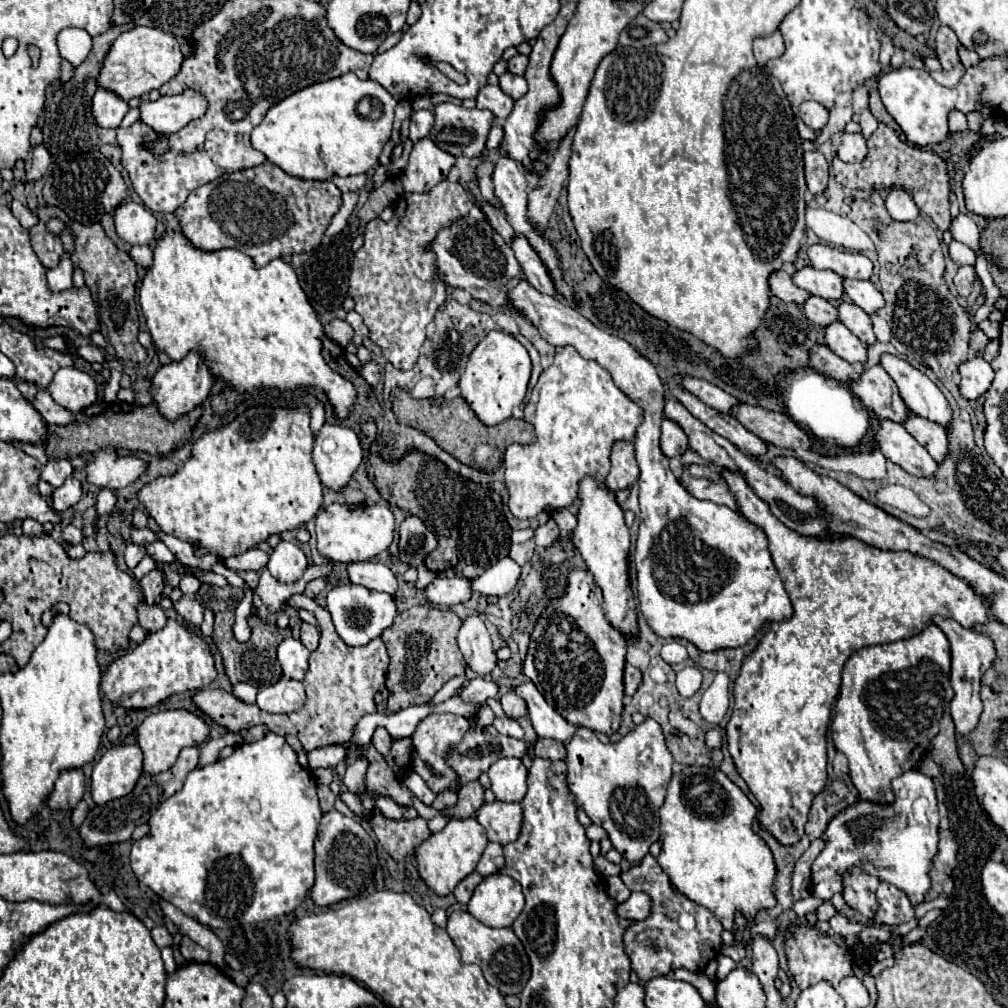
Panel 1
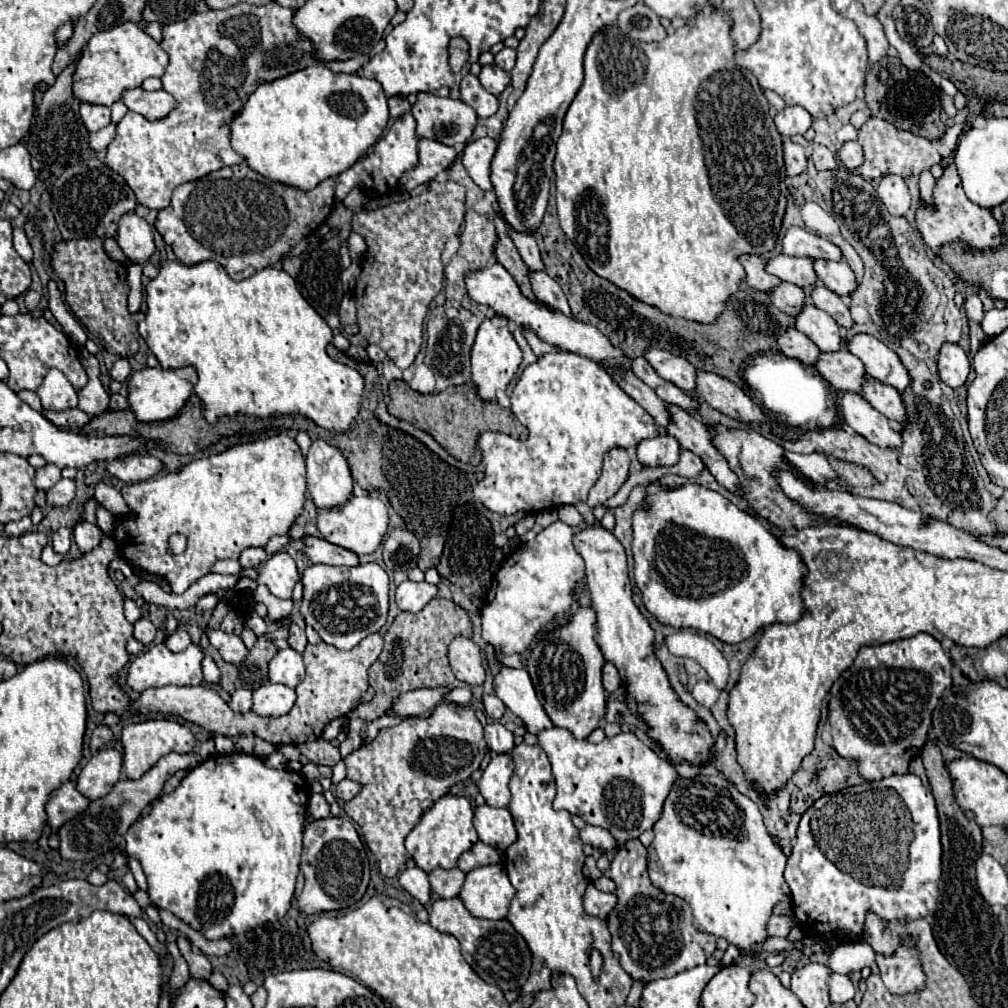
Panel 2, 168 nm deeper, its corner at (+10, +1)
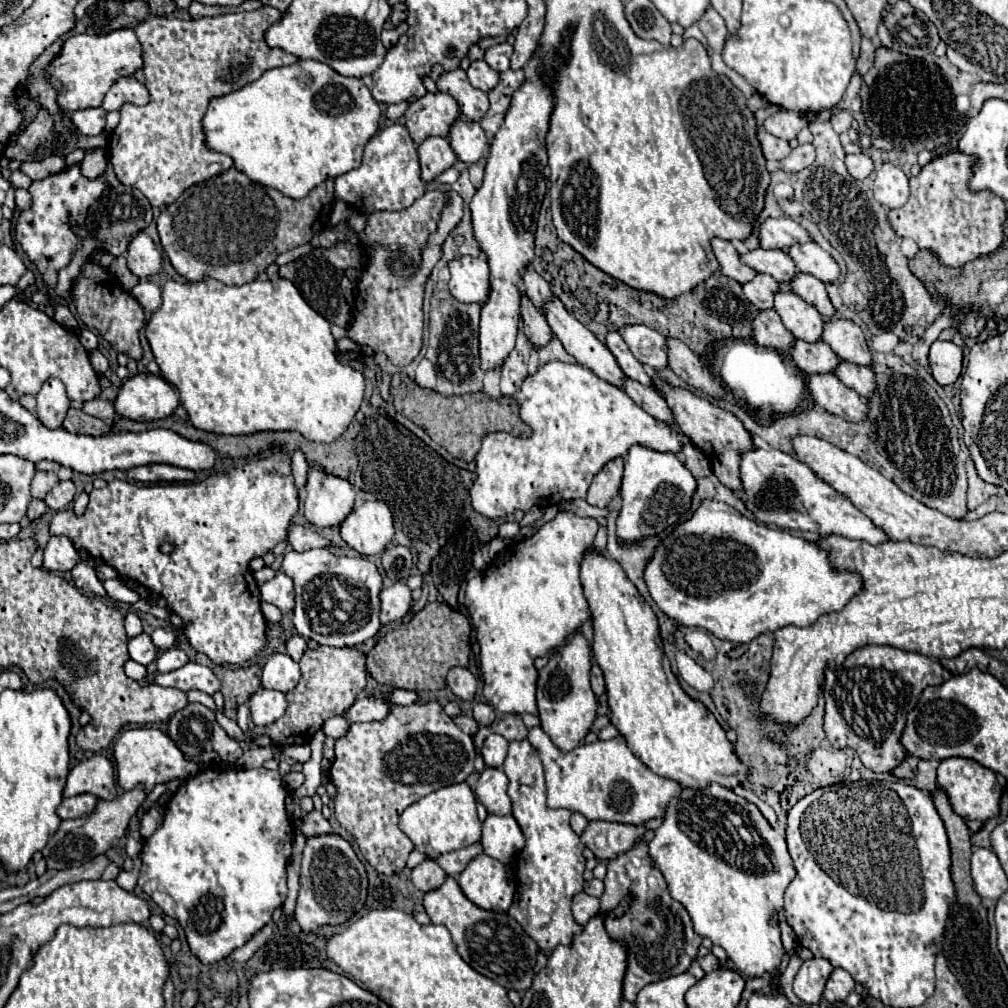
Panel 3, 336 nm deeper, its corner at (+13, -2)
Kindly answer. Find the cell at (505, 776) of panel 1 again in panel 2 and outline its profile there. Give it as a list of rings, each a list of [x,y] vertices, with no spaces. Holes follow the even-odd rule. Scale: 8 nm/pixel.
[[[492,753],[490,763],[478,781],[478,789],[488,805],[508,807],[510,789],[508,783],[514,773],[514,761],[510,753]]]

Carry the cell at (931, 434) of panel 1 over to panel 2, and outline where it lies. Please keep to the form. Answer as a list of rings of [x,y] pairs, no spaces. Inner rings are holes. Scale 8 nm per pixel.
[[[866,377],[864,383],[864,399],[880,411],[884,417],[900,423],[900,427],[908,425],[906,405],[902,401],[902,395],[896,389],[890,389],[888,385],[882,385],[880,381],[874,381],[872,377]]]

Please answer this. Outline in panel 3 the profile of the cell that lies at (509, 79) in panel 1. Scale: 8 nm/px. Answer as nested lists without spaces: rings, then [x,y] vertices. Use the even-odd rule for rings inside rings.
[[[473,60],[469,70],[467,70],[467,78],[475,88],[479,88],[483,92],[489,92],[497,86],[499,72],[495,72],[485,60]]]

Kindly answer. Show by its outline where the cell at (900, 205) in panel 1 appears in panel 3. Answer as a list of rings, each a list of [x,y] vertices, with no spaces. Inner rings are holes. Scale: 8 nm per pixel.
[[[883,164],[875,172],[873,194],[885,208],[901,208],[909,198],[909,178],[895,164]]]

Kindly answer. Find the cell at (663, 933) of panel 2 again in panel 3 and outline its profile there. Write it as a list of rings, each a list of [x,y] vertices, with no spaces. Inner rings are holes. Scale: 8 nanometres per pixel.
[[[649,830],[633,850],[619,854],[615,860],[609,860],[607,876],[603,880],[605,892],[599,898],[603,912],[615,908],[615,904],[619,904],[619,900],[629,892],[635,898],[625,916],[607,920],[607,932],[611,932],[615,940],[625,940],[629,948],[629,968],[623,982],[623,998],[629,1002],[635,1002],[637,992],[645,984],[685,972],[697,958],[697,948],[701,944],[701,936],[695,934],[687,910],[683,908],[683,904],[671,898],[661,870],[653,864],[647,852],[647,842],[651,840],[651,836],[653,832]]]

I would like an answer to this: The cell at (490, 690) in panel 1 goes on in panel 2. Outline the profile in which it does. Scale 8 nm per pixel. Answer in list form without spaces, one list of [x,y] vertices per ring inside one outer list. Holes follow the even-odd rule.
[[[434,687],[434,689],[416,689],[416,691],[410,691],[410,693],[402,695],[402,697],[392,705],[392,709],[388,711],[388,715],[390,715],[390,713],[408,715],[408,717],[424,715],[426,711],[430,711],[430,709],[434,709],[438,703],[442,703],[450,691],[452,691],[450,687]]]

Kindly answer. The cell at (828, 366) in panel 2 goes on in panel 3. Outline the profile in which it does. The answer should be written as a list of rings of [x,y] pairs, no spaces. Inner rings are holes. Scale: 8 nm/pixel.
[[[795,338],[787,356],[797,364],[801,372],[833,372],[835,364],[839,364],[839,356],[827,348],[827,344],[819,342],[805,342]]]

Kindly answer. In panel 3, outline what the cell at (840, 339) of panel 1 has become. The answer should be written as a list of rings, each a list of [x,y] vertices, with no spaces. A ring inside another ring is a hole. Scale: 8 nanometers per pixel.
[[[777,292],[773,310],[781,316],[785,328],[801,340],[817,342],[823,332],[821,314],[793,292]]]

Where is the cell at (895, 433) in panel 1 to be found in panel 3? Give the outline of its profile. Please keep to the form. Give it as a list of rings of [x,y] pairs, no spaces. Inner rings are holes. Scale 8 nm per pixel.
[[[831,372],[811,374],[805,376],[805,380],[815,404],[845,420],[865,420],[867,404],[855,390],[847,388],[835,374]]]

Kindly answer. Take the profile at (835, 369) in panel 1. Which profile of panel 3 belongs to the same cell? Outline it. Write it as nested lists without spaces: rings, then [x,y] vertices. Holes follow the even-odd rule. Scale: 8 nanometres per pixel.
[[[759,310],[759,314],[753,318],[753,340],[757,344],[763,344],[767,348],[775,348],[779,352],[787,352],[791,348],[791,332],[783,328],[783,322],[779,320],[779,314],[775,310]]]

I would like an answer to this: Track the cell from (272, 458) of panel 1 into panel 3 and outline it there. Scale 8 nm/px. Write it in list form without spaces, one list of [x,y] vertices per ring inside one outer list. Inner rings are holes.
[[[287,454],[237,466],[231,472],[211,474],[203,482],[185,484],[135,484],[113,480],[89,494],[89,504],[81,516],[73,508],[59,510],[49,522],[51,536],[65,534],[77,550],[113,566],[123,580],[135,580],[167,600],[167,608],[183,620],[183,634],[189,644],[217,664],[241,666],[267,646],[267,622],[259,608],[259,588],[249,570],[253,558],[271,552],[287,538],[287,524],[299,508],[297,488],[291,476]],[[171,542],[173,554],[161,554],[159,544]]]

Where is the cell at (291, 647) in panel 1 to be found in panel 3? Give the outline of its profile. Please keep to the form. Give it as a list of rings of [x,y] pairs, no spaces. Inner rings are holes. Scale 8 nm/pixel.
[[[273,654],[269,662],[263,666],[263,688],[267,690],[279,690],[279,692],[289,692],[297,686],[301,678],[299,664],[291,660],[287,654]]]

